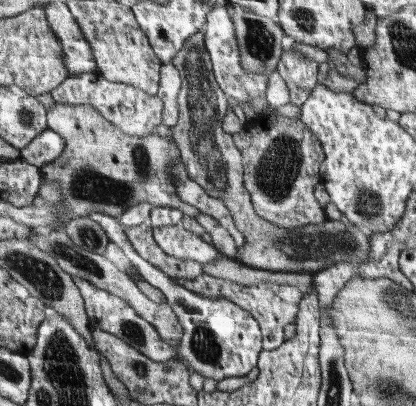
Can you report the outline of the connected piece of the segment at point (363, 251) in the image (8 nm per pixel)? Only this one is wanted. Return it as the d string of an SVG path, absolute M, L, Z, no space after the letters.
M205 29L186 41L184 49L172 59L172 63L183 74L183 89L178 97L179 121L169 133L178 143L189 176L207 189L212 197L224 201L238 229L244 233L246 244L237 247L237 255L233 259L254 269L311 273L330 269L348 259L357 273L358 265L366 263L370 253L368 235L364 235L357 226L328 220L321 225L285 229L257 215L251 193L245 185L242 152L236 146L233 134L223 128L229 108L228 95L216 80L211 53L206 49Z

